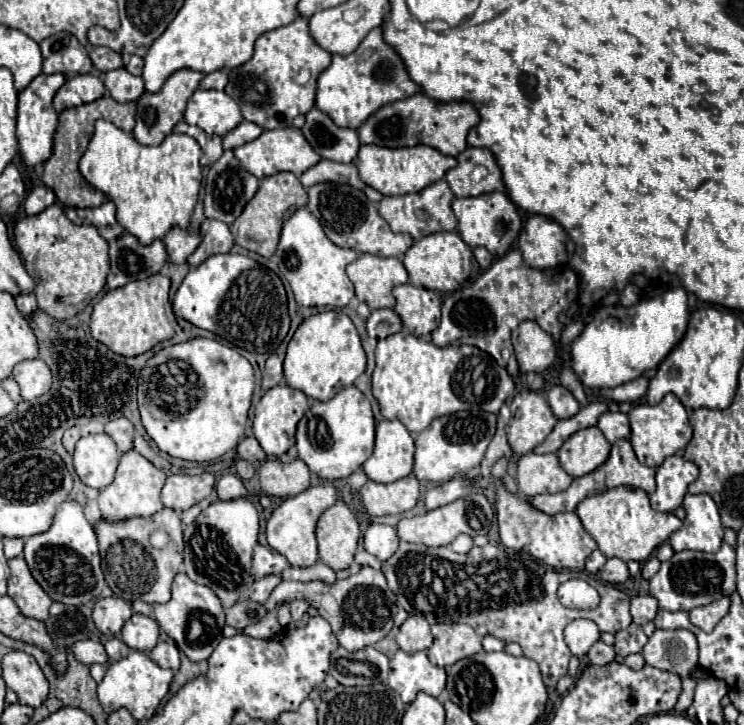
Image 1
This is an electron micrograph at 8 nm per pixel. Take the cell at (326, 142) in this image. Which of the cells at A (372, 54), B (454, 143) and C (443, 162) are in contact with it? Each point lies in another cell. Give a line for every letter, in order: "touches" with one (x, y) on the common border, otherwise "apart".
A: touches (334, 121)
B: touches (358, 137)
C: touches (357, 153)

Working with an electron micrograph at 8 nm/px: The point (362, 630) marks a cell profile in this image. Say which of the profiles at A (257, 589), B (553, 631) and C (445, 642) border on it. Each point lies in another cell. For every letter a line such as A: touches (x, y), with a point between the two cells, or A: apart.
A: touches (272, 592)
B: touches (388, 588)
C: apart

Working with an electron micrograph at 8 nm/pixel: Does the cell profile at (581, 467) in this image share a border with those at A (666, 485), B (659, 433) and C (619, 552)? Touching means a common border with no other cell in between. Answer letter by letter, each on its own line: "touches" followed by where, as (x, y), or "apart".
A: apart
B: apart
C: apart

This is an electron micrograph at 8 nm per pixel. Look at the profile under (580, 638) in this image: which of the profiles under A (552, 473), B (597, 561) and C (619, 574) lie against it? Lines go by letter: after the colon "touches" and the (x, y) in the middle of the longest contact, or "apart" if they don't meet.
A: apart
B: apart
C: apart

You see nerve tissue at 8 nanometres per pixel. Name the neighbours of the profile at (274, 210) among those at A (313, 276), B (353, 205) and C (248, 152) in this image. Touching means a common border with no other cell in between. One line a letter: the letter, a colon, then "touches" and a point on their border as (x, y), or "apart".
A: touches (282, 228)
B: touches (307, 197)
C: touches (281, 171)

